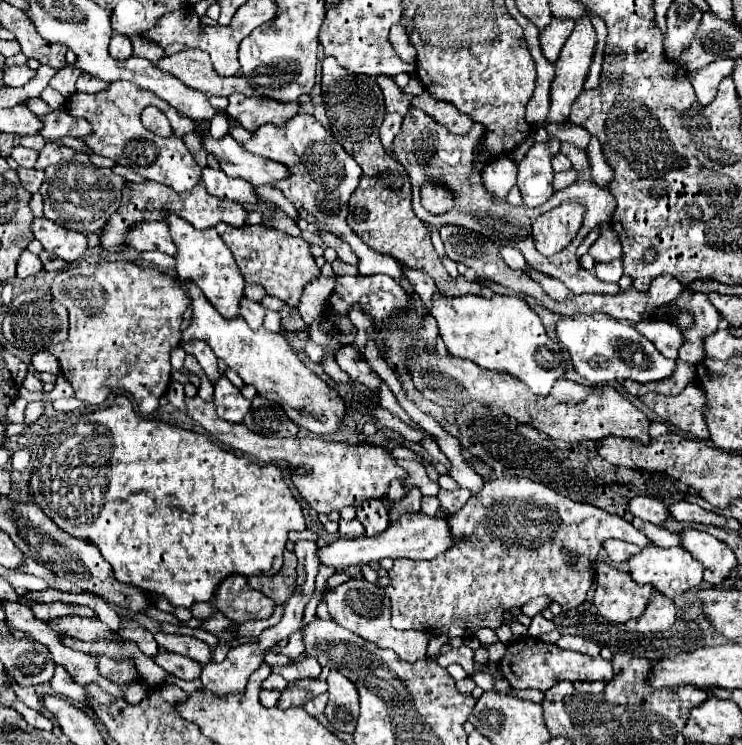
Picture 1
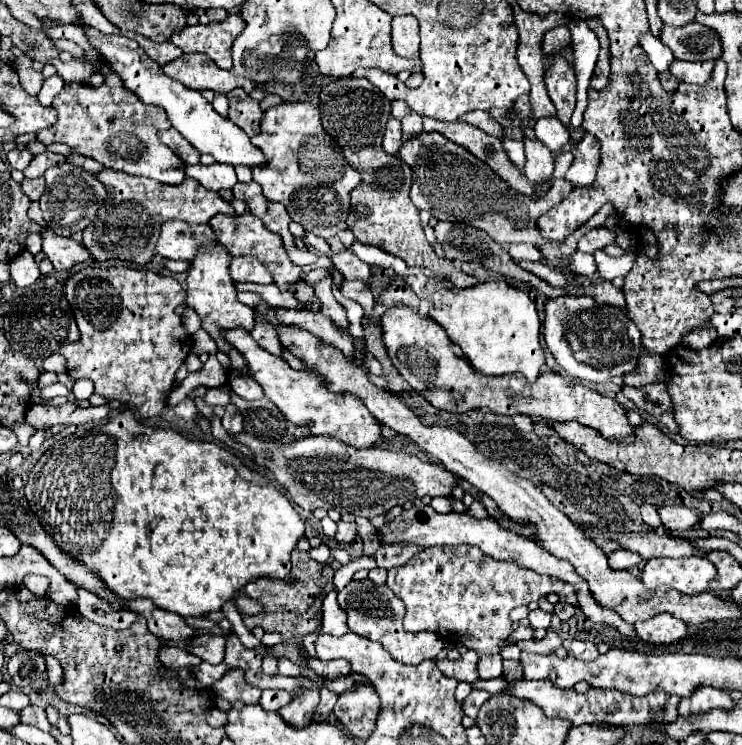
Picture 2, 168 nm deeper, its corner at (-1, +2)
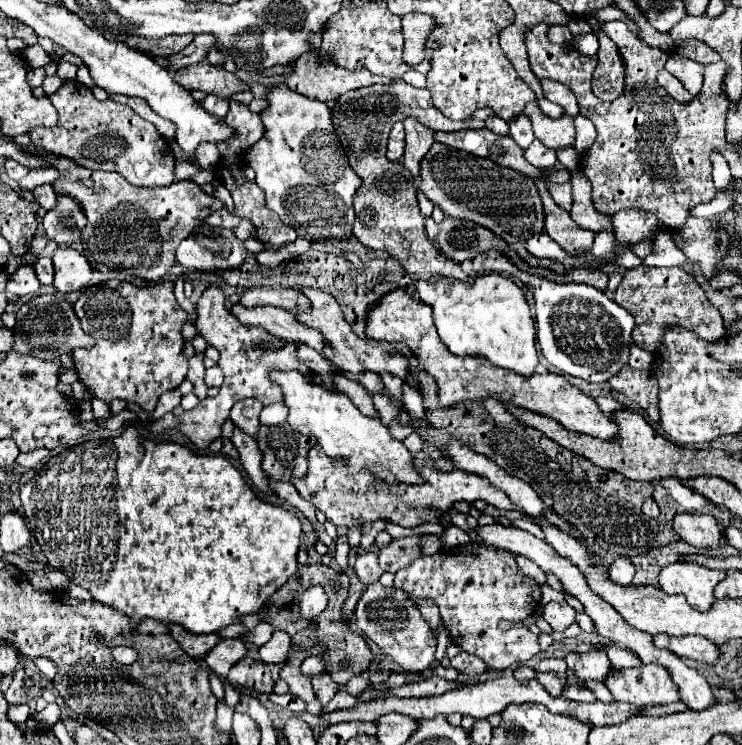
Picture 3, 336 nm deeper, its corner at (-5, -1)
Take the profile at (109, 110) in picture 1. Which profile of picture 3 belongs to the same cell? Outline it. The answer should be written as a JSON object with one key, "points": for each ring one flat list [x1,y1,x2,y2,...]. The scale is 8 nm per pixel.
{"points":[[64,81,62,87,48,99,58,109,60,119,54,127,36,127,28,133,36,147,68,157,86,169,116,171,138,187,160,187,174,183,174,157,166,149,170,147,168,141,150,121,142,119,128,105,120,105,112,99,98,101,92,91,78,81]]}

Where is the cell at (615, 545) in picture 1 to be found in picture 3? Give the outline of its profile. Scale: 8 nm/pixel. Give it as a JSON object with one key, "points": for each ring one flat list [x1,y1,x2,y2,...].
{"points":[[616,557,614,563,608,567,608,575,616,585,630,585,634,577,634,565,628,557]]}

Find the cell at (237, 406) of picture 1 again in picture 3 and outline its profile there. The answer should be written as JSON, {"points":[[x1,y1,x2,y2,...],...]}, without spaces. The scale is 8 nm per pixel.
{"points":[[234,429,234,435,232,435,232,443,234,447,238,449,240,453,240,461,248,473,248,477,252,479,252,483,262,491,262,493,274,493,270,489,270,483,268,483,268,477,262,469,262,453,258,449,258,443,254,437,242,433,240,429]]}

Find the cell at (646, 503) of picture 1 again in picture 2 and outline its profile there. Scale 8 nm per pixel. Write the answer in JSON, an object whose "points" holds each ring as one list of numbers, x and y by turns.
{"points":[[660,506,658,508,658,516,660,516,662,524,672,534,680,534,684,530,698,528,698,522,700,522,698,512,696,510,690,510,686,506]]}

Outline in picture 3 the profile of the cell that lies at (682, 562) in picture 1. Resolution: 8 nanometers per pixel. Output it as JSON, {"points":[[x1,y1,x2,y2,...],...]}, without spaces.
{"points":[[674,563,660,571,660,589,668,595,684,595,698,611,708,611,714,599,714,587,726,577,724,571,714,571,694,563]]}

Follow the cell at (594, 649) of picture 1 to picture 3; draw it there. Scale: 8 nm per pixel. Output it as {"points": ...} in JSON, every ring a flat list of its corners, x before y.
{"points":[[602,651,568,653,564,657,564,661,568,663,568,669,572,669,580,687,586,687,588,681,598,681,598,683,604,685,608,673,612,671,608,655,602,653]]}

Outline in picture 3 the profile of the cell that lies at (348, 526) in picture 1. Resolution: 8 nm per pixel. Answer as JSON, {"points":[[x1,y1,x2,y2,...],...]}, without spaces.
{"points":[[338,537,338,539,336,539,334,559,336,559,336,563,340,565,340,573,346,573,346,569,348,569,348,555,350,555,350,545,348,545,346,537]]}

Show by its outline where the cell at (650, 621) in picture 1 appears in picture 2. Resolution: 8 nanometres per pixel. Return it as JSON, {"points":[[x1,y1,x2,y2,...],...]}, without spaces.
{"points":[[658,614,648,622,636,622,634,628,638,638,652,644,670,644,686,636,686,624,672,618,672,614]]}

